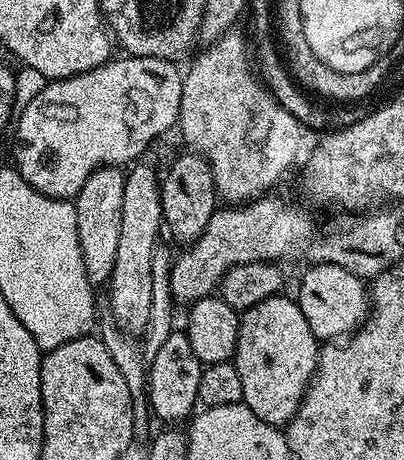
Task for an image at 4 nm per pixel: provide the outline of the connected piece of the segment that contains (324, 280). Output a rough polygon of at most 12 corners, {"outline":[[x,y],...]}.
{"outline":[[313,263],[298,302],[317,341],[364,326],[365,280],[337,263]]}

